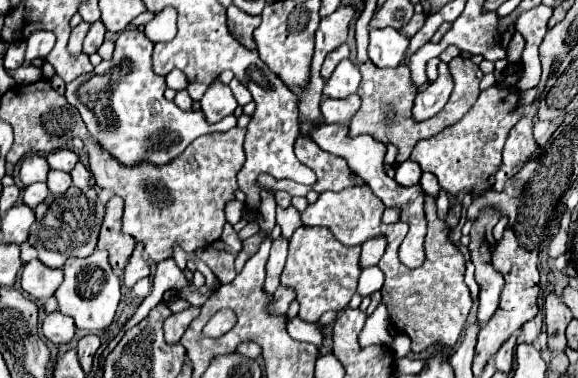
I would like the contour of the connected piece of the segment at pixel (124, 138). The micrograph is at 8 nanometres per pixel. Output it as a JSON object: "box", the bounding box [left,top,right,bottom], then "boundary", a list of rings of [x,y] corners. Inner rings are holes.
{"box":[65,28,237,166],"boundary":[[[127,28],[119,34],[115,42],[113,58],[109,62],[101,62],[99,66],[95,66],[93,74],[81,76],[73,80],[71,84],[67,84],[67,94],[65,94],[67,102],[73,104],[81,112],[81,118],[85,120],[91,136],[99,142],[99,146],[103,146],[111,156],[115,154],[123,166],[139,166],[143,162],[153,164],[153,166],[169,164],[195,138],[203,134],[211,134],[211,132],[225,132],[237,126],[235,116],[227,116],[225,120],[217,124],[207,124],[203,112],[183,112],[175,106],[175,102],[169,102],[164,96],[167,89],[165,77],[151,70],[151,52],[153,52],[153,42],[147,40],[147,36],[141,30]]]}

